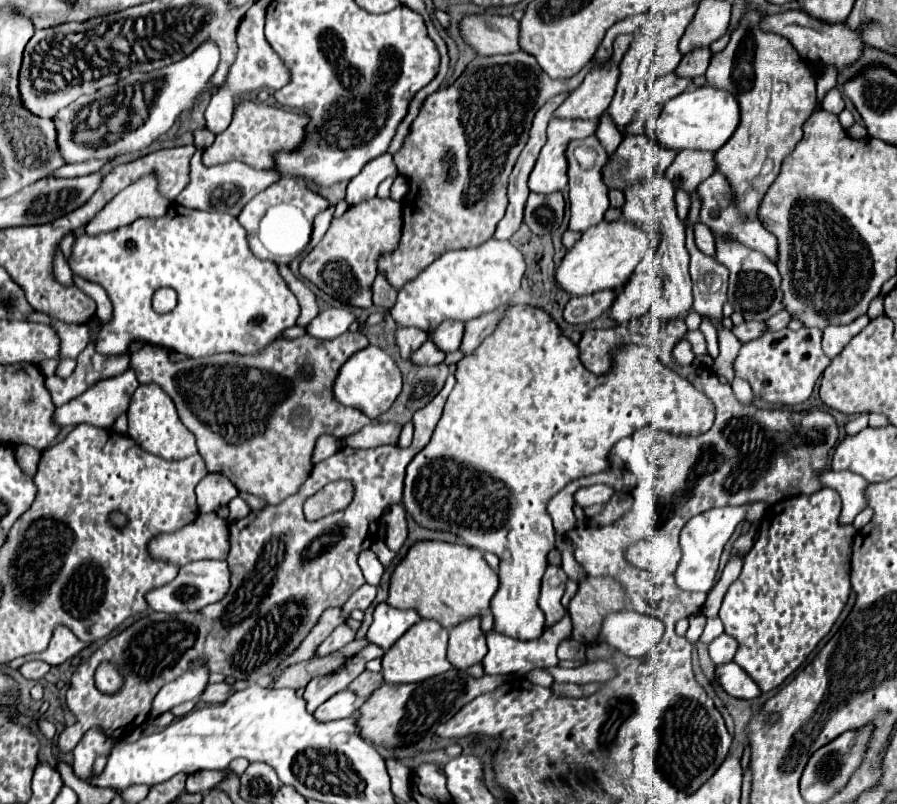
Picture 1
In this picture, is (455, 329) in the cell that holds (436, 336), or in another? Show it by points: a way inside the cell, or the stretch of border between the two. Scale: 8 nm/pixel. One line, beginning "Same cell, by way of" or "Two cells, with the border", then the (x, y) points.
Same cell, by way of (445, 333)

